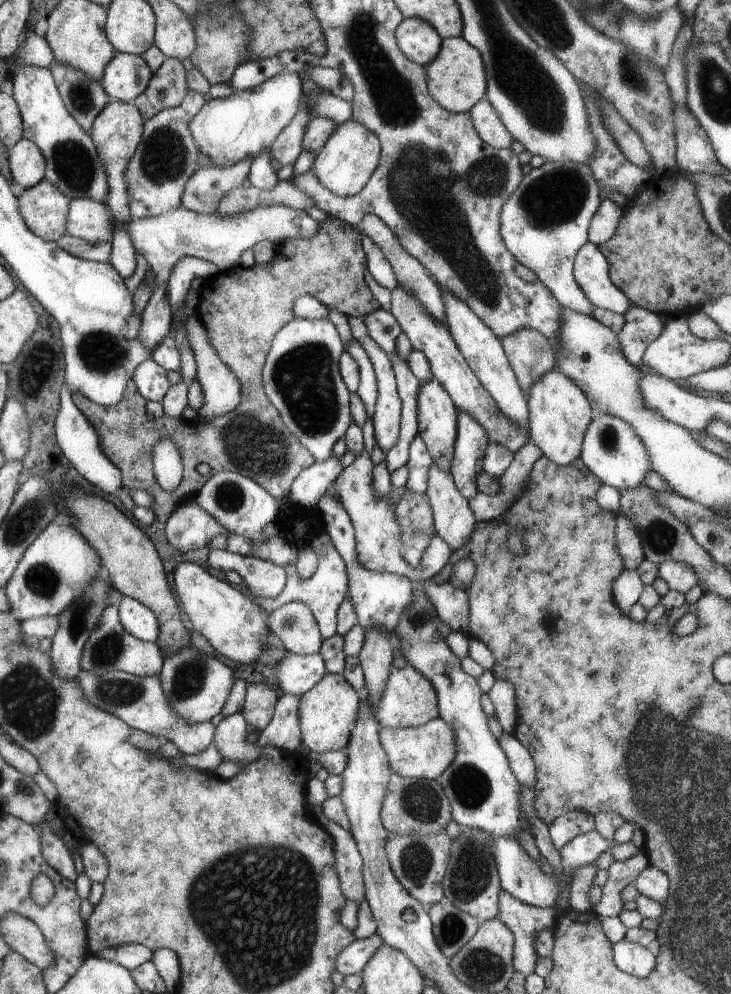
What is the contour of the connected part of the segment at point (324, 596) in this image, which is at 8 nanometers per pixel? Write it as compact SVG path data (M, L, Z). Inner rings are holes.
M313 541L307 547L311 548L317 554L317 570L308 579L300 579L297 576L294 564L285 564L283 570L287 574L287 580L281 592L275 598L259 598L259 596L252 595L250 597L266 613L275 610L279 605L291 602L291 600L299 600L299 602L307 604L307 608L309 608L317 623L321 638L325 640L336 634L337 608L343 602L343 598L345 598L347 592L346 566L332 544Z

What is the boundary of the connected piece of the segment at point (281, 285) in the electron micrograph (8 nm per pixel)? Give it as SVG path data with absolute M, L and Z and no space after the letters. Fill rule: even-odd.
M338 221L318 223L317 226L319 228L311 238L289 239L280 242L275 246L273 260L269 264L254 263L249 268L237 265L235 268L227 270L227 272L220 272L212 278L208 278L198 290L199 300L196 306L196 314L203 323L205 332L207 332L209 346L213 346L213 350L217 352L217 358L235 374L235 378L240 384L240 401L231 412L209 418L209 420L198 418L195 422L187 422L187 420L181 418L169 418L164 414L157 418L149 418L145 408L146 400L137 392L133 380L127 380L123 396L115 406L99 406L99 404L91 402L79 392L71 394L71 401L75 404L75 407L93 426L93 432L97 432L99 446L101 446L103 454L120 471L121 485L128 490L141 489L149 492L153 496L155 506L151 510L159 522L165 522L171 512L179 504L189 500L210 476L221 471L229 471L250 478L279 502L281 516L278 520L280 521L281 532L283 532L281 537L285 543L293 545L293 538L307 536L310 533L313 537L314 533L318 535L317 528L320 527L321 522L317 512L299 511L287 502L287 494L289 494L293 479L304 468L311 466L314 463L314 458L288 433L286 427L281 423L279 413L267 400L263 390L262 366L275 332L281 326L285 326L289 320L293 320L293 300L297 296L309 294L327 308L339 310L345 316L363 318L369 312L377 310L380 305L364 281L363 271L368 269L365 252L362 248L361 233L356 227ZM159 438L171 438L173 444L177 446L179 454L181 454L181 462L183 463L181 482L171 492L163 490L154 479L151 453L153 452L153 444Z

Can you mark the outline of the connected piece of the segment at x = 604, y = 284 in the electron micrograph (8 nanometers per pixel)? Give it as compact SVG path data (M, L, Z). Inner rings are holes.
M587 241L575 253L573 276L585 298L597 308L623 315L631 302L609 280L607 271L607 262L598 245Z

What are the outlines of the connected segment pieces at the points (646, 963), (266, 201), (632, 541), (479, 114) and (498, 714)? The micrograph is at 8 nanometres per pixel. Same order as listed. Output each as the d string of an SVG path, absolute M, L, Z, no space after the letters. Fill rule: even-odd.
M621 938L619 942L615 942L611 946L613 958L619 970L637 976L637 978L645 978L653 968L655 968L655 958L651 952L641 944L635 942L627 942L625 938Z
M277 181L275 186L271 188L259 187L259 199L261 206L287 206L299 212L307 212L310 208L315 207L311 196L307 196L305 192L301 192L299 188L291 186L288 181Z
M621 510L616 514L615 548L619 552L623 568L627 570L636 569L644 559L635 526L621 514Z
M479 99L468 110L468 113L475 132L486 145L496 149L509 149L514 138L505 130L497 112L493 110L493 106L487 102L487 99Z
M496 678L493 685L486 693L493 703L493 714L505 734L513 734L517 724L517 712L515 712L515 690L507 680Z

